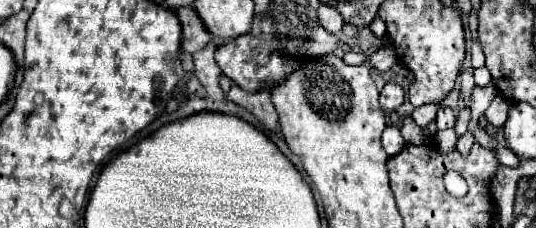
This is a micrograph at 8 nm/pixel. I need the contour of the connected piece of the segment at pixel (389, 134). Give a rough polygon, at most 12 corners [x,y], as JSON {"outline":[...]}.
{"outline":[[388,126],[382,134],[382,148],[388,156],[404,148],[398,126]]}

